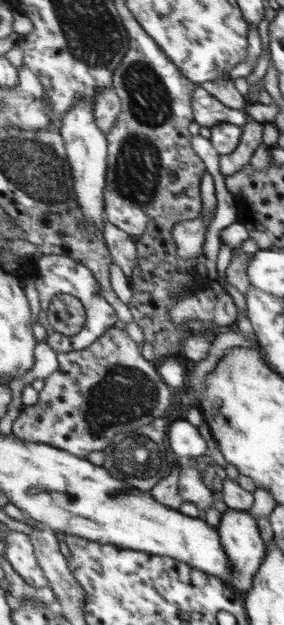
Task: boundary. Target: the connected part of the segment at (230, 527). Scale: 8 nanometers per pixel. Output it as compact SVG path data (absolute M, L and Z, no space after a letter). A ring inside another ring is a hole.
M227 508L222 514L218 530L227 556L230 557L231 569L234 569L235 588L246 596L253 588L256 574L267 556L267 545L262 539L257 519L248 510Z

